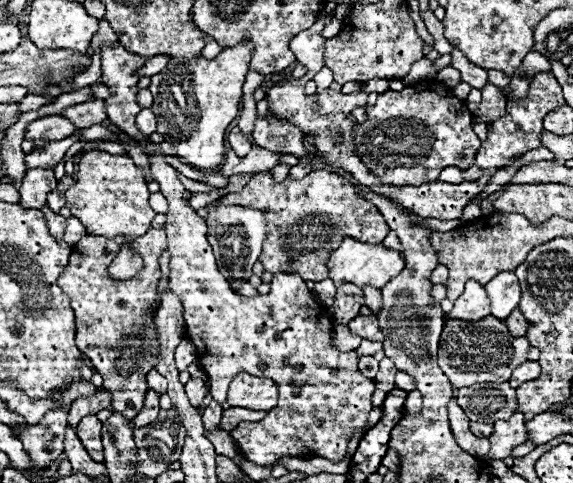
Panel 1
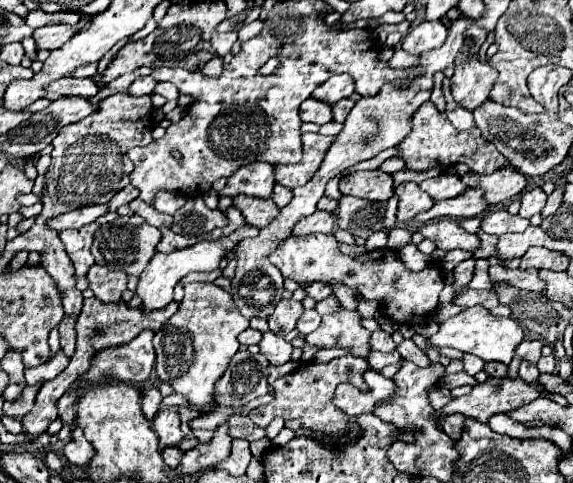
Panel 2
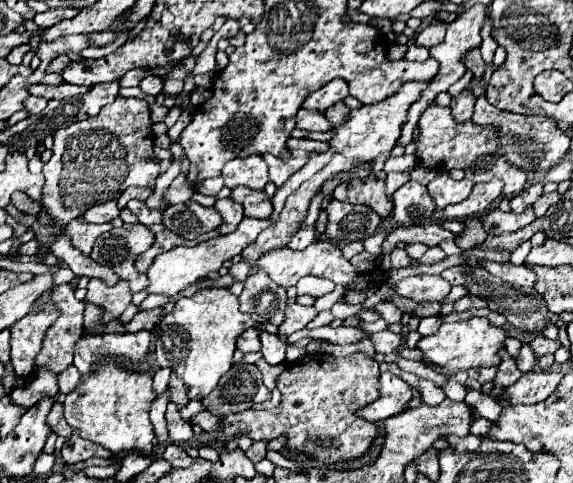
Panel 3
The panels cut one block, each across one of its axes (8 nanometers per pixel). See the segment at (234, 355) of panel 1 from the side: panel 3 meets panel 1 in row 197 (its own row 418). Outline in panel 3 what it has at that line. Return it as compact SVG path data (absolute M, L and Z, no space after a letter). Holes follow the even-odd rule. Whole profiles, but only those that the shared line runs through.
M168 404L168 410L166 410L166 422L168 422L168 440L172 444L182 444L182 442L188 442L194 432L190 428L190 422L186 422L180 412L178 412L178 406L176 404Z

